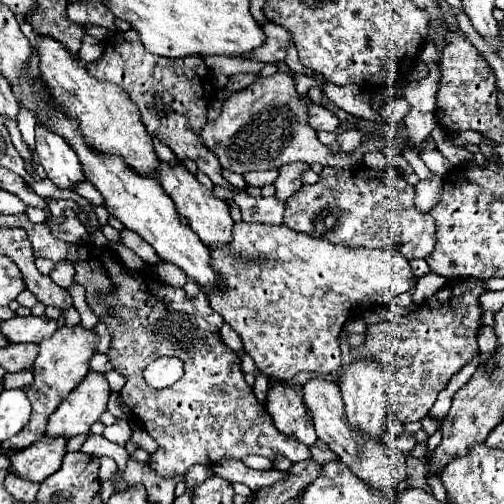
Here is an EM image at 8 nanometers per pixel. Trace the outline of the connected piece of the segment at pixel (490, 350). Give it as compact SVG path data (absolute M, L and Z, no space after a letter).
M482 326L478 332L478 346L480 346L480 354L482 360L490 358L496 352L496 338L494 338L494 330L490 326Z

